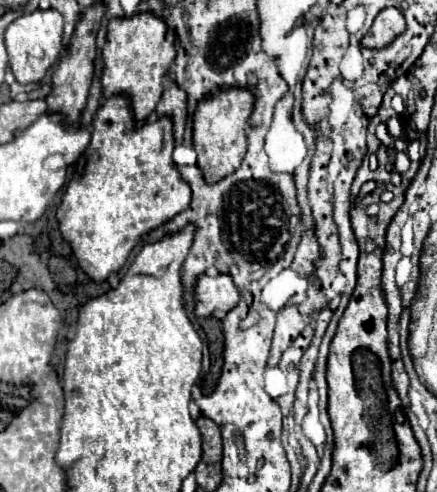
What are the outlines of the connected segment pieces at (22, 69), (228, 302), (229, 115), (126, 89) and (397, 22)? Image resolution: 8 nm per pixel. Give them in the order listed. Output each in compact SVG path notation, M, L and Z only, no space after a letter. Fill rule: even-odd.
M48 8L48 10L34 10L30 14L24 14L8 26L4 34L4 44L8 52L10 70L14 72L20 84L40 82L48 72L48 68L58 60L62 48L62 24L64 24L62 14L54 8Z
M228 274L200 276L196 284L196 316L206 318L214 312L228 312L240 302L238 286L228 278Z
M216 88L198 102L194 114L194 148L198 152L198 166L204 170L208 182L216 182L240 166L248 148L246 124L254 102L256 96L248 88Z
M140 12L130 18L112 18L108 24L108 38L102 48L104 74L102 92L104 96L128 94L132 102L132 112L136 124L142 124L156 108L164 84L168 80L168 70L180 48L180 38L172 38L168 24L154 12Z
M386 8L376 16L370 32L362 38L362 46L380 50L380 46L388 46L392 38L404 34L404 30L406 30L406 22L402 12L398 8Z

